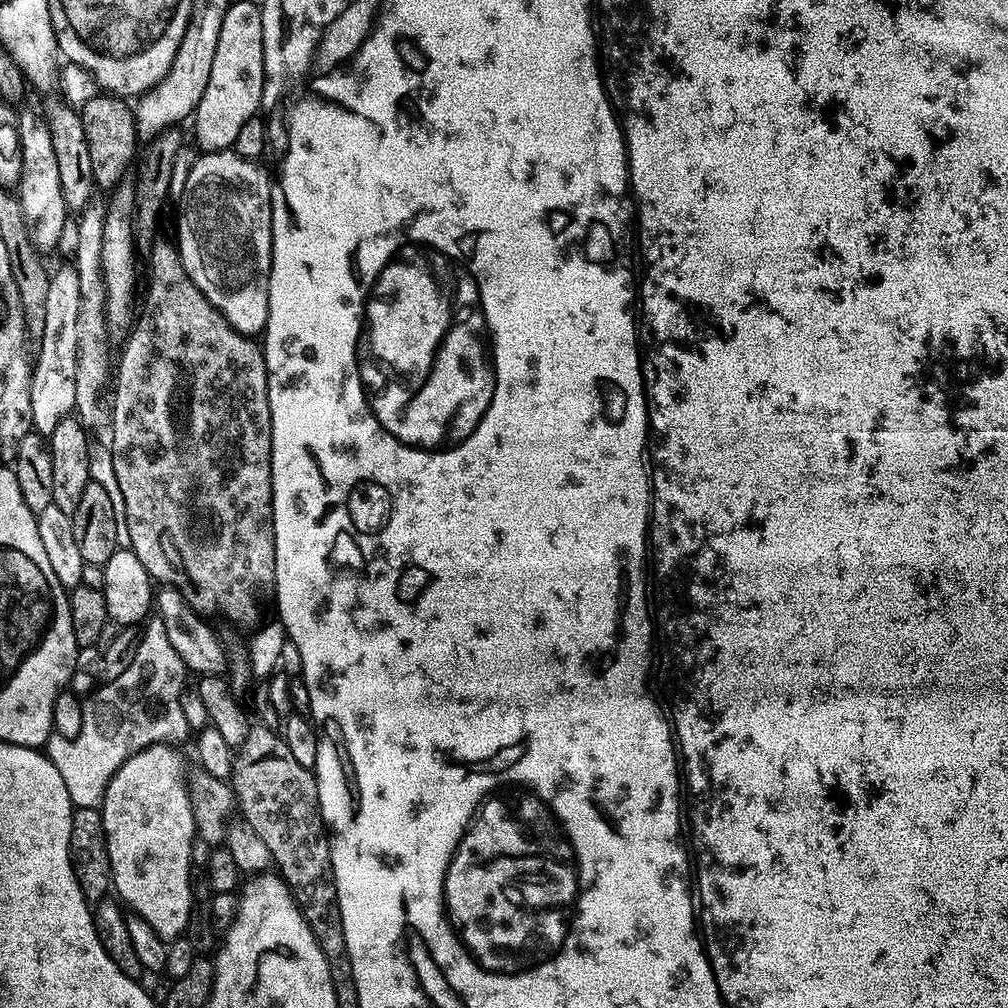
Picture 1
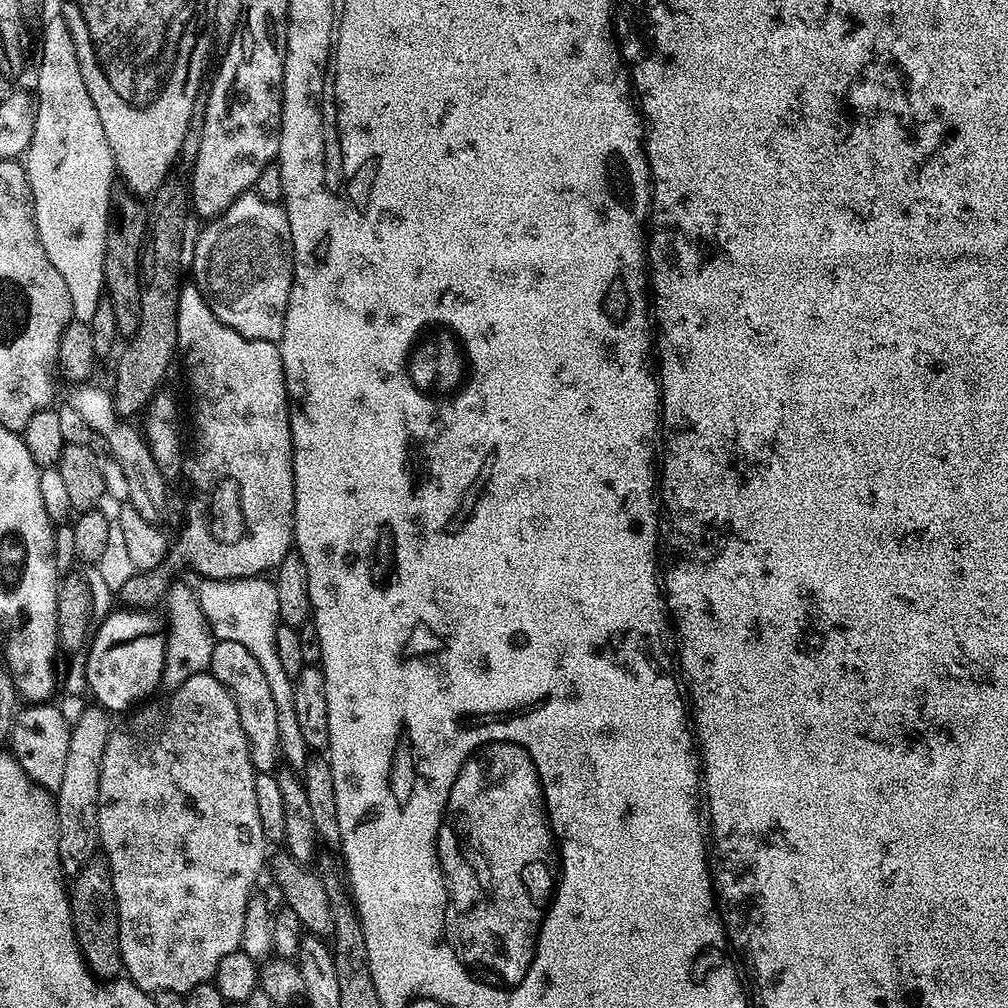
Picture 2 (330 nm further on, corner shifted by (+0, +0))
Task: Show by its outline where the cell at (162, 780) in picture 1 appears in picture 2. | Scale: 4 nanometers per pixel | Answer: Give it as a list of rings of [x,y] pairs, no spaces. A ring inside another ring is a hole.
[[[199,672],[194,674],[194,678],[186,678],[182,686],[171,689],[167,695],[165,700],[160,700],[157,704],[148,702],[137,707],[121,719],[125,720],[120,725],[117,723],[111,729],[102,756],[101,780],[98,782],[96,830],[102,855],[112,871],[112,885],[120,923],[120,963],[127,979],[135,987],[149,994],[187,994],[194,986],[209,983],[215,977],[222,958],[239,949],[244,937],[244,924],[248,920],[248,906],[254,895],[252,887],[264,868],[266,845],[262,834],[262,822],[258,822],[258,801],[254,794],[257,771],[252,766],[246,734],[242,730],[234,698],[226,690],[226,686],[222,686],[222,682],[215,680],[208,672]]]

